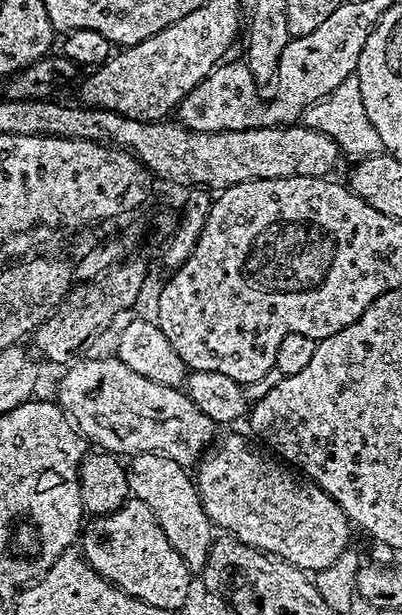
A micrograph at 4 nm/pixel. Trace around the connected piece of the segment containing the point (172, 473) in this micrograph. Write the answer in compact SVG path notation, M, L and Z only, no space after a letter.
M145 453L130 462L128 487L134 500L144 501L165 535L173 543L178 553L187 561L187 568L192 571L203 571L207 567L207 553L211 550L213 540L213 522L207 517L203 506L200 486L191 482L188 470L165 455Z

